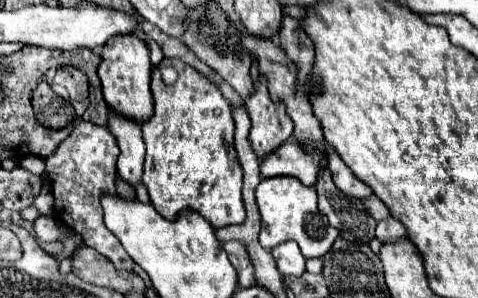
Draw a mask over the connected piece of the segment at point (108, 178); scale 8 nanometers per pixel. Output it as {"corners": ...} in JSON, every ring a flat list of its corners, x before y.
{"corners":[[79,122,67,140,45,159,45,172,51,180,51,190,55,196,53,216,73,232,83,236,87,246,93,246,99,254,107,256,117,268,131,270,133,260,125,254,121,242,107,230,103,222,103,210,99,204,101,194,115,192,115,166,119,156,119,146,113,134,105,126,85,126,91,122]]}

